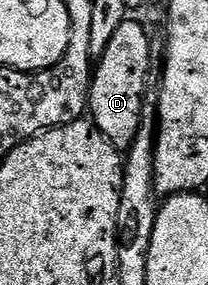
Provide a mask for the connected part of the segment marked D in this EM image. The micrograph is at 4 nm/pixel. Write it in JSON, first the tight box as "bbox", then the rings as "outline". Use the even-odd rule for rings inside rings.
{"bbox":[89,18,152,148],"outline":[[[128,18],[113,34],[105,54],[97,57],[91,78],[91,95],[89,97],[89,116],[95,127],[105,134],[105,138],[114,148],[130,148],[133,138],[139,133],[139,123],[143,117],[145,97],[149,91],[147,75],[151,72],[152,37],[135,21]]]}

